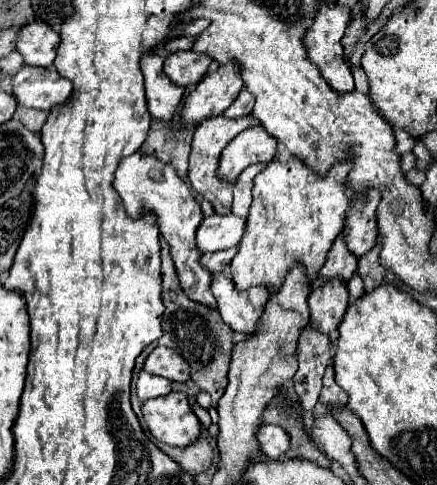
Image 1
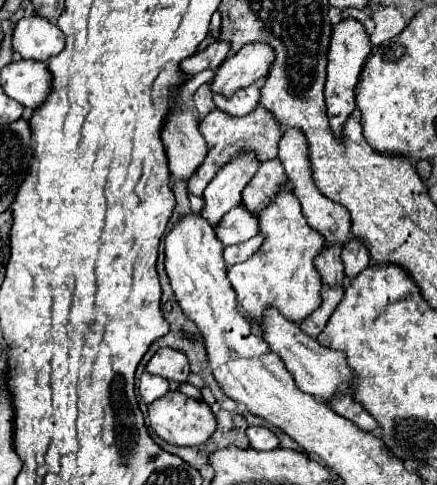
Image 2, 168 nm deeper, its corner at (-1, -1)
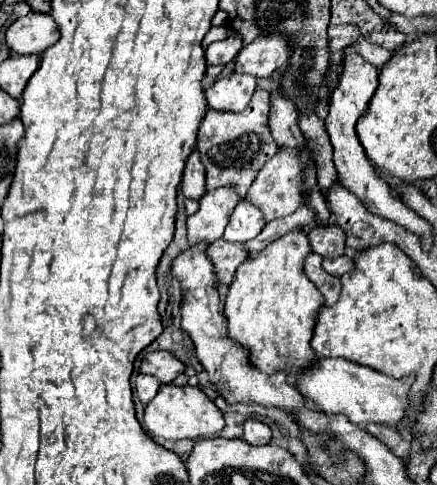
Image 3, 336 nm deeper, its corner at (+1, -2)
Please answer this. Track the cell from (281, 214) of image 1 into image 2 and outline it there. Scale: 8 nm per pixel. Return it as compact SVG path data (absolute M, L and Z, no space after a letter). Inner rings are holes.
M288 183L282 185L276 197L258 213L258 223L264 237L262 247L250 259L228 267L228 279L236 291L238 305L252 321L258 321L262 311L272 305L286 319L300 323L320 305L322 281L314 259L324 249L324 239L306 223L302 207Z

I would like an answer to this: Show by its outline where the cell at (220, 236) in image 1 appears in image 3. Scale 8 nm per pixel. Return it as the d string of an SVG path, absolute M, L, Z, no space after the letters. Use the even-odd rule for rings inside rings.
M242 200L230 216L224 238L230 242L248 242L258 236L264 226L262 212L254 204L248 204L248 200Z

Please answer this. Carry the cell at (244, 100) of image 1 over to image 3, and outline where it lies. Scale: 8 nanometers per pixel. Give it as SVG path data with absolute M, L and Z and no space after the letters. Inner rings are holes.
M232 74L218 78L212 86L204 90L208 106L212 110L230 110L240 112L248 106L256 90L256 78L248 74Z

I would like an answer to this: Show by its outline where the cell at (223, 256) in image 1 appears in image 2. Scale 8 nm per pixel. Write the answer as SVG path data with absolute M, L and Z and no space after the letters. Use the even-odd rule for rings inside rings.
M256 235L252 237L250 241L246 243L238 243L238 245L230 245L224 249L224 261L226 261L226 267L234 265L234 263L240 263L240 261L246 261L250 255L254 255L254 251L258 251L258 247L262 245L262 235Z

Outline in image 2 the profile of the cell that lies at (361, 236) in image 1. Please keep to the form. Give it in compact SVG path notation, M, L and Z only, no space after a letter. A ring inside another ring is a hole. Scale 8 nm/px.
M350 239L346 243L346 247L342 249L342 263L344 263L344 271L348 279L354 279L356 275L360 275L368 263L370 263L370 253L368 247L360 241L360 239Z

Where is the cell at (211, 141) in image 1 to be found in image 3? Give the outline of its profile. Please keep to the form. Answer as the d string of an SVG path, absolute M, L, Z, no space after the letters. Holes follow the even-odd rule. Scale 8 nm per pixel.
M256 90L248 108L242 112L208 110L208 114L200 124L198 142L196 142L196 150L200 152L200 160L206 168L208 190L216 190L220 186L232 186L236 188L240 200L246 198L246 192L254 182L258 170L278 150L268 130L268 110L270 110L270 96L266 90Z

